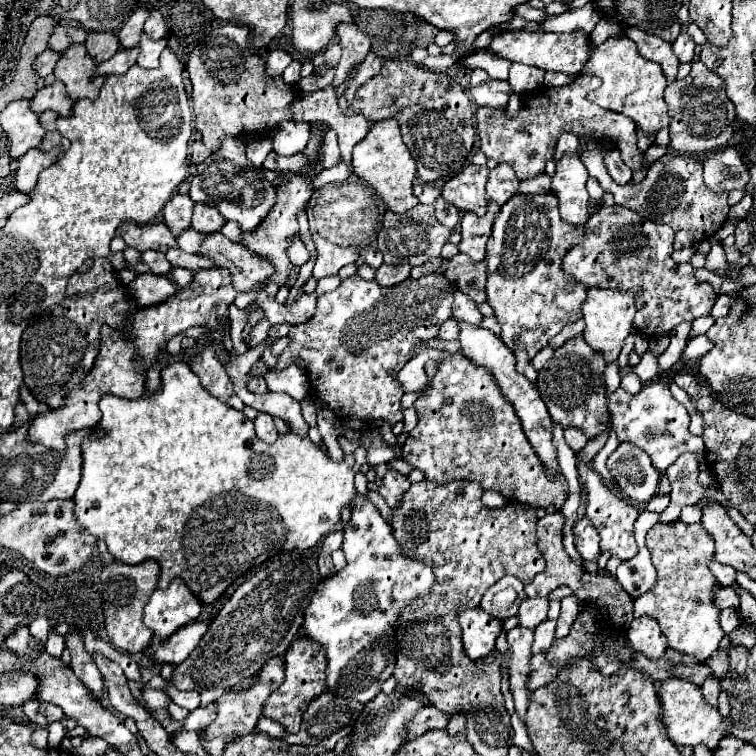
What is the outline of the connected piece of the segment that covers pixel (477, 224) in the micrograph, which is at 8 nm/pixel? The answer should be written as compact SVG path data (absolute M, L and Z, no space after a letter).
M489 201L487 213L483 217L477 217L475 213L465 213L461 219L461 243L459 251L469 255L473 261L483 261L487 255L487 239L493 229L493 219L499 213L499 205Z

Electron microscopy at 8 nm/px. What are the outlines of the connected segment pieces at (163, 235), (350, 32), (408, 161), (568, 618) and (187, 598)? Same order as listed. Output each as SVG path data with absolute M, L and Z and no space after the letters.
M123 223L119 233L123 235L125 243L129 247L135 247L137 251L155 249L165 253L169 247L177 247L177 239L173 237L173 233L165 223L153 223L153 225Z
M341 23L337 27L337 35L339 35L339 45L343 49L343 55L335 67L335 77L333 77L331 87L343 85L349 79L353 67L363 63L363 59L371 51L369 36L365 32L359 31L355 25Z
M395 119L373 123L367 137L355 145L351 165L353 165L353 173L363 181L367 181L377 191L377 195L385 201L387 209L391 209L393 213L405 213L419 203L417 197L413 195L413 181L417 179L415 159L411 157L407 145L403 143L399 123Z
M569 595L569 597L561 599L561 615L557 619L557 631L555 631L557 639L561 639L561 637L565 637L569 633L573 621L581 613L581 609L583 609L583 603L575 595Z
M173 579L165 591L153 591L145 605L143 623L161 639L169 639L173 631L195 621L201 615L201 603L181 579Z

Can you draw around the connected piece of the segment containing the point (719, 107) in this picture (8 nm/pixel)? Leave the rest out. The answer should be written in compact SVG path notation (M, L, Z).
M699 61L693 63L693 69L685 79L667 85L665 101L671 117L669 147L681 155L703 155L707 151L723 149L735 133L735 105L725 95L725 83Z

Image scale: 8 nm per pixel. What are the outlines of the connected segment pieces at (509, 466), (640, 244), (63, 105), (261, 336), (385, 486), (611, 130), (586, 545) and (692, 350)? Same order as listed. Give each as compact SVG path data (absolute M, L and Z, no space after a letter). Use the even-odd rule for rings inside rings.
M453 353L439 363L427 393L415 401L415 409L419 423L403 445L403 459L413 469L425 471L427 481L467 479L481 483L483 489L501 491L509 501L529 503L537 509L563 507L567 499L565 479L551 481L545 475L539 457L521 431L521 421L505 403L501 389L485 367L471 363L461 353Z
M619 205L601 207L587 221L583 241L563 257L563 269L565 269L565 273L573 275L585 287L631 291L635 295L635 307L637 307L635 329L639 329L641 333L645 333L649 337L663 335L663 333L673 331L683 321L693 321L697 317L709 315L713 309L713 303L717 299L717 293L713 291L713 287L705 281L699 281L695 277L695 269L689 263L675 263L671 259L673 237L675 237L675 233L669 225L645 221L631 209L619 207Z
M55 81L47 87L43 87L37 97L33 99L33 111L43 113L47 109L55 109L61 113L61 117L73 115L73 99L69 99L67 89L61 81Z
M263 319L263 323L259 323L259 325L253 329L253 333L251 333L251 337L253 337L253 339L251 339L249 343L251 343L253 347L257 347L259 343L263 343L263 341L265 341L265 337L267 337L269 327L271 327L271 323L269 323L267 319Z
M389 469L389 471L385 473L381 485L379 485L379 495L387 501L389 507L395 507L395 505L399 503L401 495L403 495L409 487L411 487L411 481L409 481L405 475L397 473L395 469Z
M579 75L571 85L565 87L537 87L521 97L521 111L515 117L507 117L505 107L479 107L477 131L479 131L479 147L497 163L507 163L513 167L519 181L531 179L545 171L547 161L553 159L553 151L557 145L557 137L563 131L569 131L577 137L595 137L597 141L613 141L621 151L621 159L631 171L643 167L645 155L637 149L637 133L635 123L627 115L605 111L587 99L589 91L595 91L601 81L593 75Z
M583 517L573 527L573 535L575 535L575 547L581 553L581 557L585 561L597 561L601 555L601 547L599 547L599 535L593 523L589 523L589 519Z
M699 335L699 337L695 337L695 339L691 339L691 341L687 343L681 359L691 359L691 357L699 359L699 357L703 357L705 353L709 353L713 347L715 347L715 343L709 341L707 335Z

